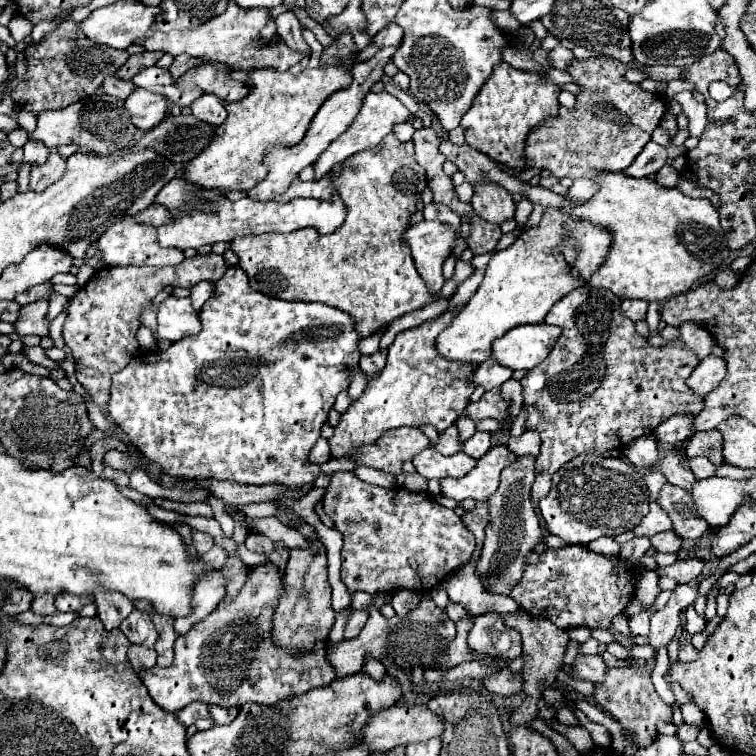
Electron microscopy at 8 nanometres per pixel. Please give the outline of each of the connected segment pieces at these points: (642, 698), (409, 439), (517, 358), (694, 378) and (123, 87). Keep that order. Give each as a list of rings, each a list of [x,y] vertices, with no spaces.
[[[623,666],[623,668],[607,668],[605,680],[595,684],[593,700],[599,708],[603,708],[609,716],[613,716],[629,740],[633,740],[639,748],[647,748],[657,738],[657,722],[665,720],[671,722],[673,708],[667,706],[655,692],[651,684],[651,672],[645,666]]]
[[[399,428],[383,434],[383,438],[375,442],[375,446],[359,450],[353,460],[357,460],[361,466],[371,466],[395,476],[401,472],[401,464],[405,460],[413,460],[413,456],[429,444],[429,438],[419,428]]]
[[[519,326],[493,342],[493,358],[511,370],[533,370],[555,346],[561,330],[557,326]]]
[[[707,356],[699,362],[699,366],[693,370],[693,374],[689,376],[687,384],[689,388],[693,388],[697,394],[705,396],[709,390],[713,390],[723,378],[725,378],[727,366],[725,360],[719,356]]]
[[[110,74],[103,80],[103,92],[113,98],[127,98],[135,90],[135,84],[131,81],[123,81],[116,74]]]

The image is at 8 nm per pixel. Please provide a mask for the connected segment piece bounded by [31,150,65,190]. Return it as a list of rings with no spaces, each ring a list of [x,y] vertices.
[[[53,150],[47,158],[47,162],[41,166],[41,180],[39,178],[31,178],[31,188],[33,190],[43,190],[47,188],[51,182],[63,178],[65,172],[65,160]]]

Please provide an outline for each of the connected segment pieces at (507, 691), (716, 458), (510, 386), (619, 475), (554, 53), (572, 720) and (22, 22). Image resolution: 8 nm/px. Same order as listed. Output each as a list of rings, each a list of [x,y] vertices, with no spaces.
[[[503,668],[497,674],[493,674],[493,678],[485,678],[483,684],[487,686],[489,692],[497,692],[501,696],[513,696],[521,692],[521,672],[513,674],[507,668]]]
[[[717,430],[711,432],[697,432],[689,438],[687,446],[685,446],[685,454],[689,458],[697,458],[697,456],[707,456],[711,462],[715,462],[717,466],[723,464],[723,454],[721,454],[721,434]]]
[[[507,380],[503,386],[501,386],[501,396],[505,400],[511,402],[513,408],[519,408],[523,404],[523,398],[521,398],[521,384],[517,380]]]
[[[577,456],[553,474],[551,492],[539,500],[545,526],[571,544],[587,546],[599,536],[617,536],[633,530],[649,512],[649,494],[643,474],[621,458]]]
[[[557,46],[555,50],[551,50],[551,52],[549,52],[549,58],[551,58],[553,66],[555,66],[555,68],[561,68],[561,70],[567,70],[567,68],[573,64],[571,60],[575,60],[573,52],[571,52],[569,48],[565,48],[565,46]]]
[[[560,708],[556,710],[557,719],[560,723],[570,726],[580,726],[581,723],[578,721],[578,719],[575,717],[573,712],[571,710],[568,710],[568,708]]]
[[[16,14],[10,21],[8,28],[11,36],[17,42],[23,42],[27,36],[26,33],[32,28],[31,22],[27,18],[23,18],[20,14]]]

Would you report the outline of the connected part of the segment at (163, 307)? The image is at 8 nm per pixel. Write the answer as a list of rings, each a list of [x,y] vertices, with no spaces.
[[[169,296],[165,302],[159,304],[157,330],[155,330],[157,338],[177,342],[197,332],[199,332],[199,316],[193,310],[189,298]]]

